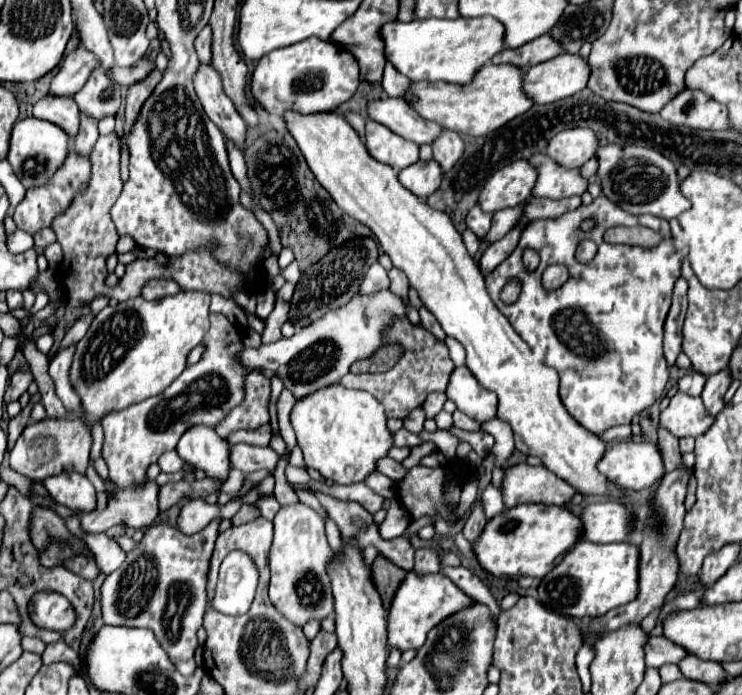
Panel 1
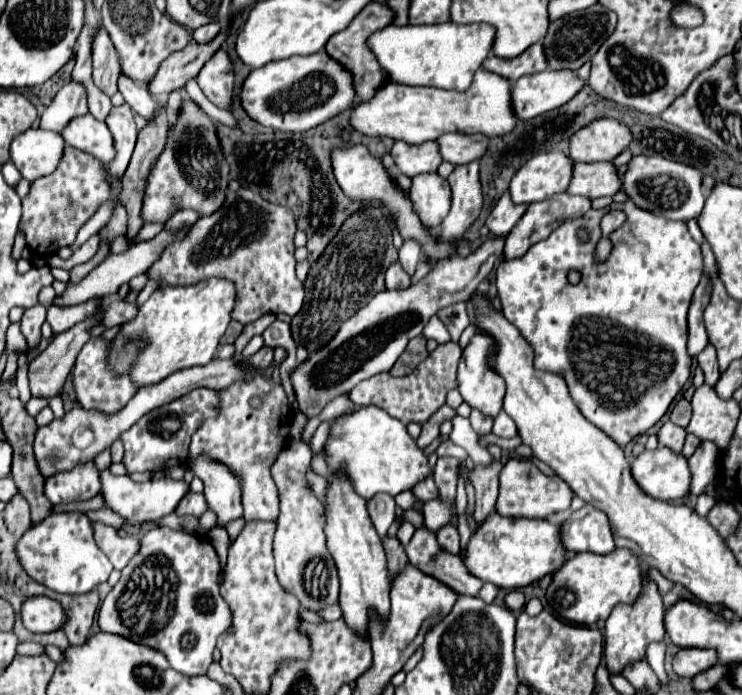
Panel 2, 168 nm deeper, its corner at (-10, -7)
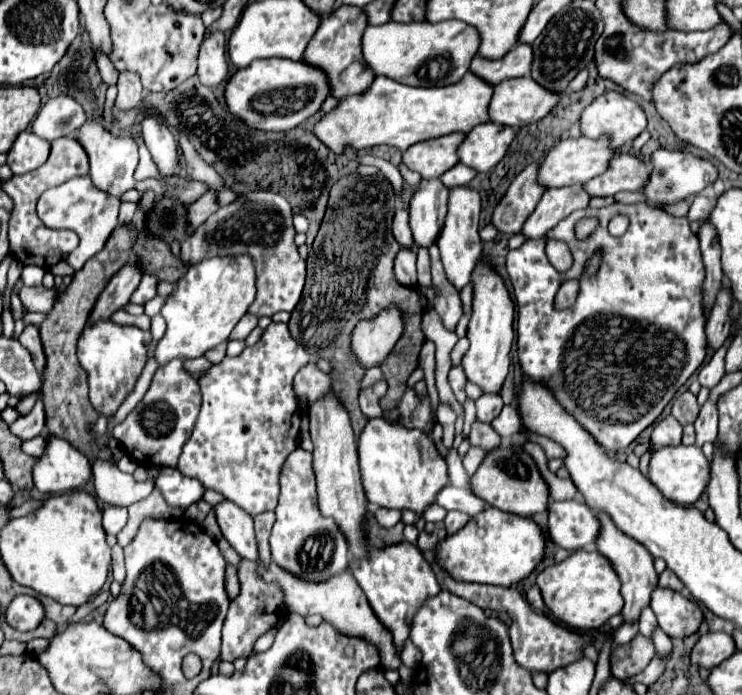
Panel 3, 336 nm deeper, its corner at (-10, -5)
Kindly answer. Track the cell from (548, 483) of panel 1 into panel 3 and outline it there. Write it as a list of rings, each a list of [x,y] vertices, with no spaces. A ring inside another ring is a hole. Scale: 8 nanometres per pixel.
[[[495,449],[495,453],[489,453],[477,473],[471,477],[471,487],[477,497],[487,501],[491,507],[497,507],[507,513],[515,513],[521,517],[531,517],[535,513],[547,511],[549,505],[549,485],[543,479],[543,475],[537,469],[535,459],[525,451],[515,449]]]

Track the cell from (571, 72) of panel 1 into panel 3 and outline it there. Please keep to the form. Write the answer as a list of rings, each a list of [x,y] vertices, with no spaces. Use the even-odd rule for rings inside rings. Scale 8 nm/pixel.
[[[531,77],[501,81],[495,85],[489,115],[493,123],[517,129],[543,119],[559,99],[559,93],[537,85]]]

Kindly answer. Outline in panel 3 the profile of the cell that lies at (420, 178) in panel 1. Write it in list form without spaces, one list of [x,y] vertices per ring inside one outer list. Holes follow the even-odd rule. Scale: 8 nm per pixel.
[[[421,179],[411,203],[409,203],[409,223],[419,247],[429,247],[443,227],[447,215],[447,187],[441,179]]]

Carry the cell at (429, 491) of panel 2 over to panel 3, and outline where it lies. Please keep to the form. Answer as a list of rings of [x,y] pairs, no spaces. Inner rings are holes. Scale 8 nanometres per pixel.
[[[457,487],[441,491],[435,503],[447,511],[465,511],[469,515],[477,515],[479,511],[485,509],[485,503],[479,497],[471,495],[469,489],[457,489]]]

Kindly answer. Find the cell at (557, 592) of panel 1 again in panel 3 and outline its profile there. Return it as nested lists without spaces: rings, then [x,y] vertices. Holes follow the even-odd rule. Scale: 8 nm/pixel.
[[[595,547],[575,551],[575,553],[571,553],[565,561],[547,567],[545,571],[541,571],[541,573],[537,575],[537,585],[539,585],[539,589],[541,589],[543,601],[545,601],[545,605],[549,607],[549,611],[551,611],[559,621],[563,621],[563,623],[567,623],[569,627],[579,629],[579,631],[589,631],[589,629],[601,627],[609,617],[617,615],[619,609],[623,607],[623,597],[621,597],[621,591],[619,591],[621,581],[619,581],[617,573],[615,573],[611,561],[609,561],[605,555],[601,555]]]

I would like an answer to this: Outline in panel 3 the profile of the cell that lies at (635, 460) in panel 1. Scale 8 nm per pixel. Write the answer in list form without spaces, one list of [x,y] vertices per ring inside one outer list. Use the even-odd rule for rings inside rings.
[[[685,445],[659,447],[651,453],[647,477],[663,493],[663,497],[679,505],[693,505],[709,483],[709,467],[707,467],[707,459],[703,451],[695,445],[693,447],[685,447]]]

